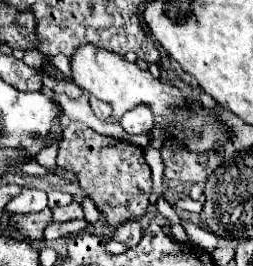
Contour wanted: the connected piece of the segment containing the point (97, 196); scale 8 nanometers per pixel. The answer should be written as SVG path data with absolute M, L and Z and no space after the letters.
M70 122L66 124L62 140L58 144L56 164L66 170L72 170L78 176L82 192L94 200L96 208L106 216L108 224L137 220L147 212L152 178L142 148L96 134L92 128L80 122Z

